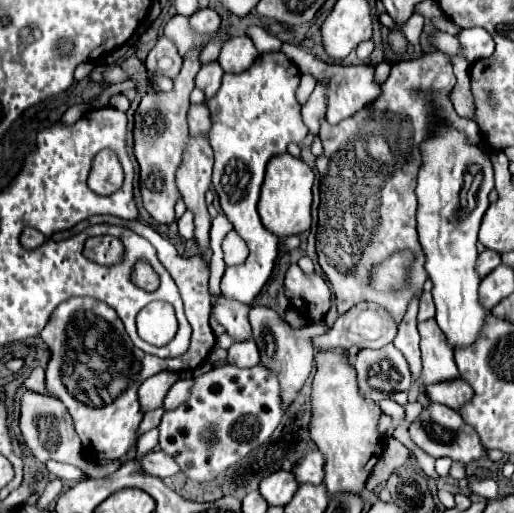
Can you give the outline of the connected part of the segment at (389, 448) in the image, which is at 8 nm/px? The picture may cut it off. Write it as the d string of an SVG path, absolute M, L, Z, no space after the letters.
M387 438L385 440L385 448L381 454L381 460L375 464L369 480L367 480L367 490L375 490L375 486L383 484L389 474L397 468L397 464L405 464L407 462L407 448L395 440L395 438Z

